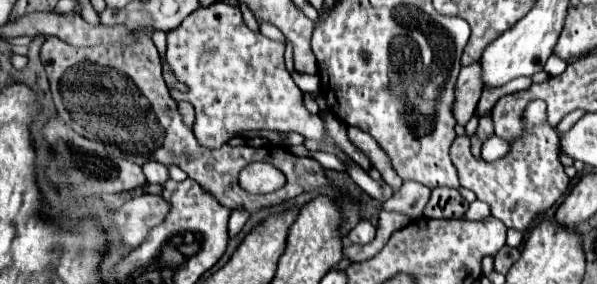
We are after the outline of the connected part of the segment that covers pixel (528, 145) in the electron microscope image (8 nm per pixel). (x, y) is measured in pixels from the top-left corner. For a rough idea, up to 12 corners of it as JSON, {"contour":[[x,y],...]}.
{"contour":[[530,101],[508,155],[458,135],[460,185],[526,231],[568,189],[546,103]]}

